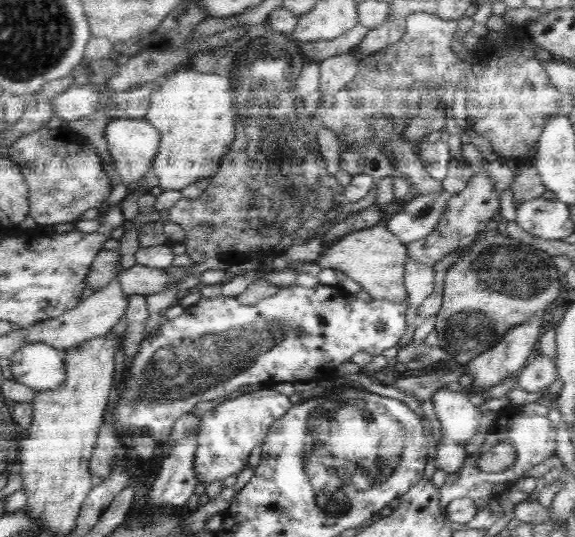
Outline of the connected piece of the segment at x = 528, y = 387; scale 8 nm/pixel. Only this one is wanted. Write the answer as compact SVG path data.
M535 353L529 363L519 370L519 388L529 393L538 393L540 390L551 387L559 378L557 363L552 357L544 353Z

